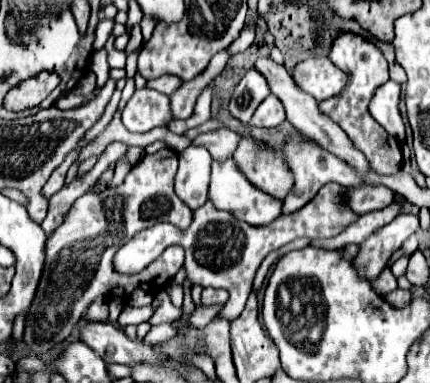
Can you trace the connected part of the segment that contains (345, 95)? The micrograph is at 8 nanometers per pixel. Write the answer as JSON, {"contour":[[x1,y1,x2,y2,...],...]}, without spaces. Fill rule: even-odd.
{"contour":[[341,33,333,43,329,59,343,73,347,73,349,83,345,85,345,89,339,95,335,95,335,97,331,97,327,101,321,101,319,109,325,115,329,115,349,135,349,139,355,143,355,147,359,151,365,153,365,157,369,159,369,163,371,163,375,173,381,173,381,175,397,173,401,169,401,163,403,163,401,147,399,147,397,139,387,135,387,131,367,111,367,105,369,105,373,93,377,91,377,87,381,87,383,83,389,81,389,69,387,69,387,61,385,61,383,53,373,43,365,41,359,35]]}

